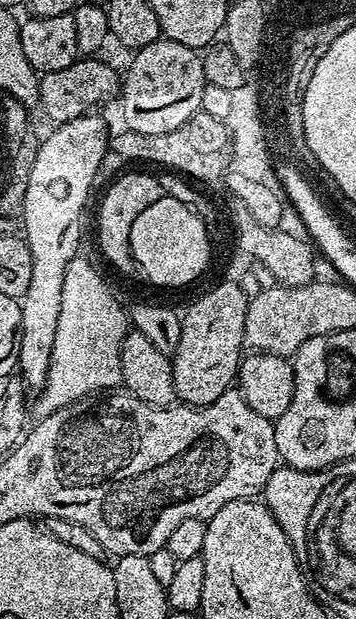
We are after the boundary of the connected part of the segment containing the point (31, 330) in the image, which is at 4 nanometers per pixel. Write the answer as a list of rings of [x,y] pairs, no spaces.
[[[100,114],[79,116],[70,122],[59,125],[44,141],[39,141],[39,148],[30,172],[29,186],[26,188],[26,200],[22,213],[22,236],[32,251],[32,274],[30,286],[20,300],[22,326],[20,327],[20,363],[19,375],[29,389],[39,390],[44,387],[50,366],[50,354],[54,346],[54,334],[58,334],[58,314],[62,314],[62,282],[66,266],[81,251],[80,235],[84,232],[84,207],[88,204],[88,195],[92,192],[92,183],[104,164],[104,155],[110,152],[110,131],[108,124]]]

